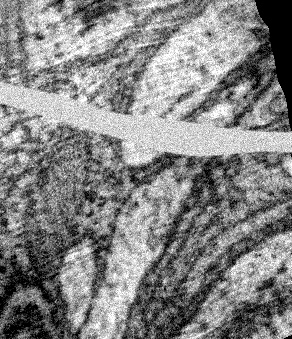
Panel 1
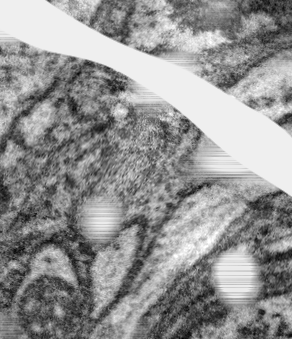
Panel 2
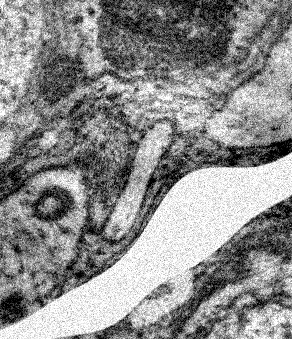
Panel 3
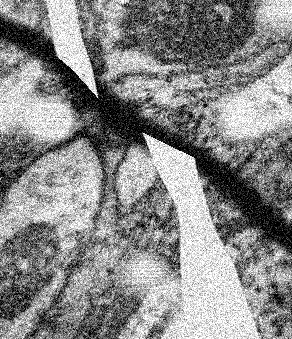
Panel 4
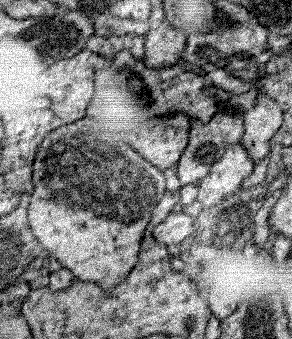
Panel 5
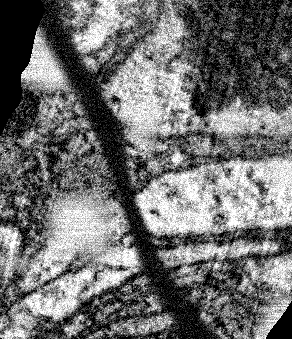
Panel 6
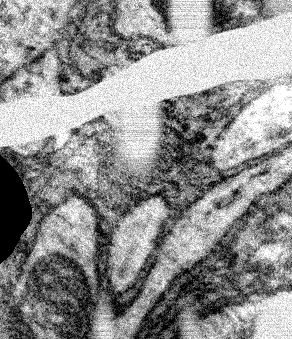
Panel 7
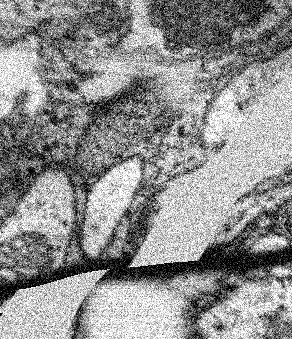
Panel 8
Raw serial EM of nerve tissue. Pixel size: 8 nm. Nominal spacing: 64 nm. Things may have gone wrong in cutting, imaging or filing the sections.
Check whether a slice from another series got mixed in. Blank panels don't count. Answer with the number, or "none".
5

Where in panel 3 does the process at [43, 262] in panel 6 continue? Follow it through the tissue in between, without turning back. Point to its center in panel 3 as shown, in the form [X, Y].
[127, 209]

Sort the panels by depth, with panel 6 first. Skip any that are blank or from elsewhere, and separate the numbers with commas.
6, 1, 2, 7, 8, 4, 3

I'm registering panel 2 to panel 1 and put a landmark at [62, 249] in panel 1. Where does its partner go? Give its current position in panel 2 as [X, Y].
[93, 252]

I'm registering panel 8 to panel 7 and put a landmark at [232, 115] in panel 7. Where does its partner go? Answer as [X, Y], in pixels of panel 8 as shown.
[211, 92]

